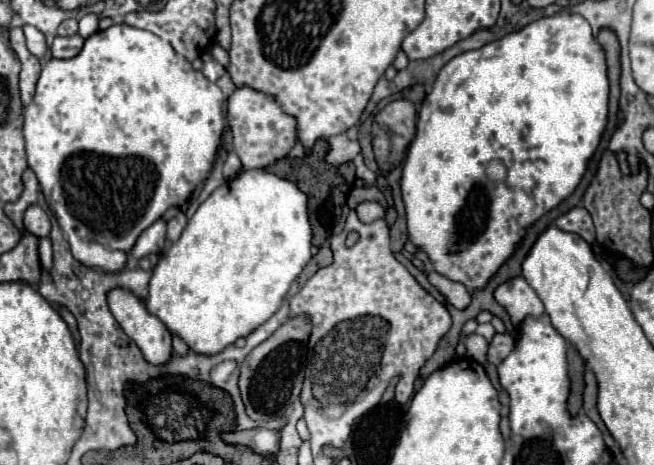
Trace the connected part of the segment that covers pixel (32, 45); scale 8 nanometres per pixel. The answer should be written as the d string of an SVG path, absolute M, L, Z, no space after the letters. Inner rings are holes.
M23 26L23 32L25 32L25 38L27 38L27 48L33 56L41 58L47 50L47 44L45 44L45 36L35 28L35 26Z

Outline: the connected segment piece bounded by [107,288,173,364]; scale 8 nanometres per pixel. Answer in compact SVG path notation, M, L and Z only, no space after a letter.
M115 288L107 294L107 302L111 308L111 314L115 316L115 320L119 322L119 326L123 328L123 332L139 346L139 350L143 352L143 358L149 364L167 364L171 360L173 348L171 348L171 332L165 328L165 324L147 312L145 304L141 298L137 298L135 294L123 290L123 288Z

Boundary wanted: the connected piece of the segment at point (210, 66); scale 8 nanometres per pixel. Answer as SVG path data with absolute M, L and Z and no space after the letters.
M209 50L201 56L201 60L203 60L203 68L201 68L201 72L203 72L203 76L209 78L211 82L217 82L217 80L225 74L225 68L223 68L219 62L213 60L213 56L211 56Z

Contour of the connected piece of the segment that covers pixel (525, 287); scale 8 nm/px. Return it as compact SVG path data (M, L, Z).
M521 276L501 284L495 290L495 300L507 310L513 326L521 326L527 316L539 318L545 314L543 302L535 294L535 290L527 284L527 280Z

